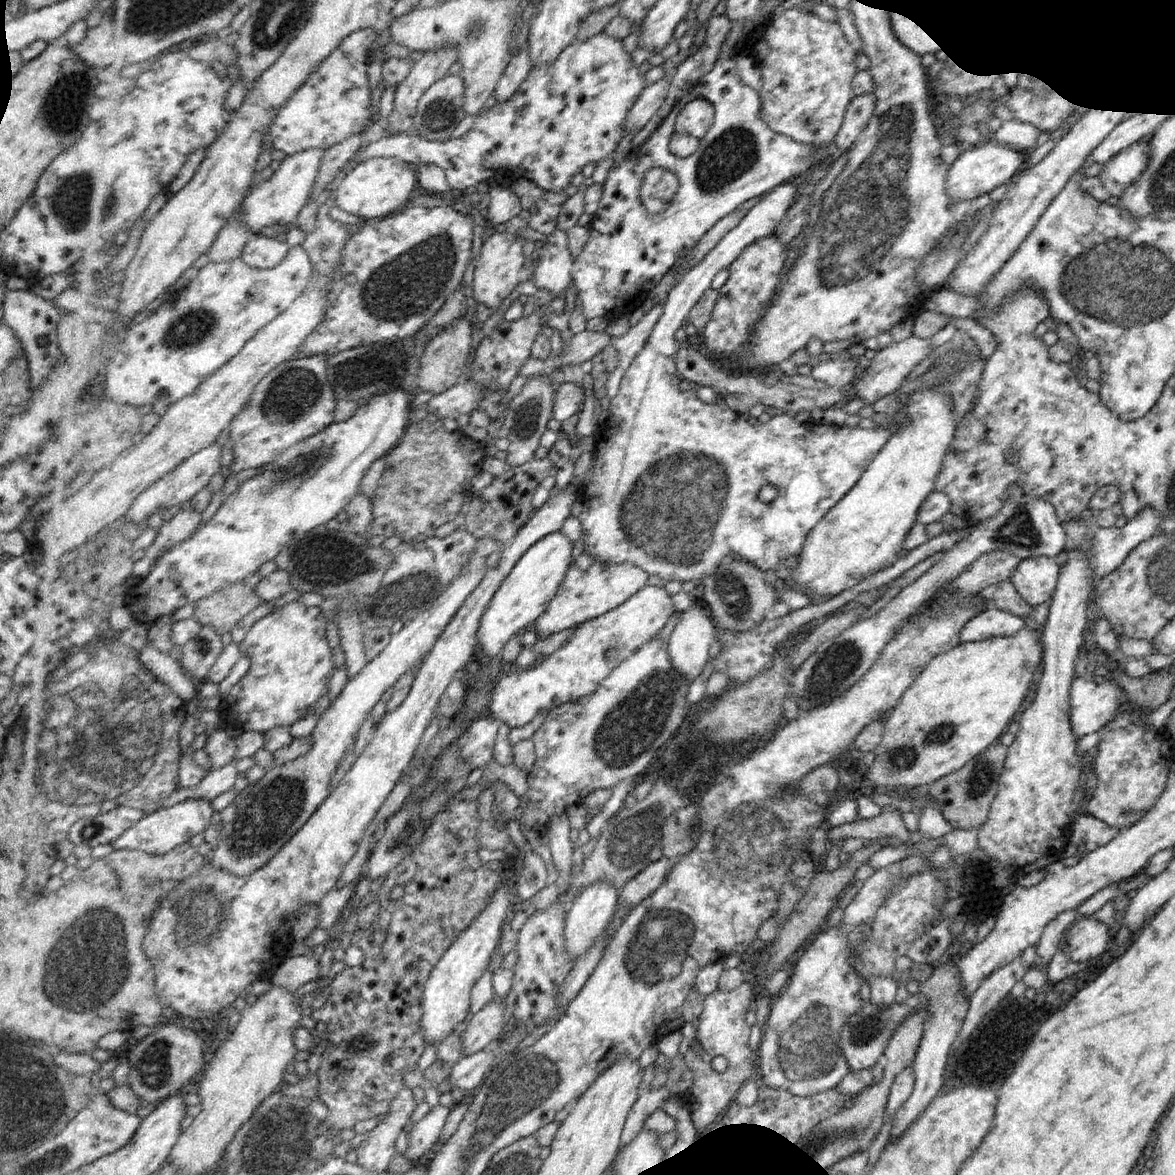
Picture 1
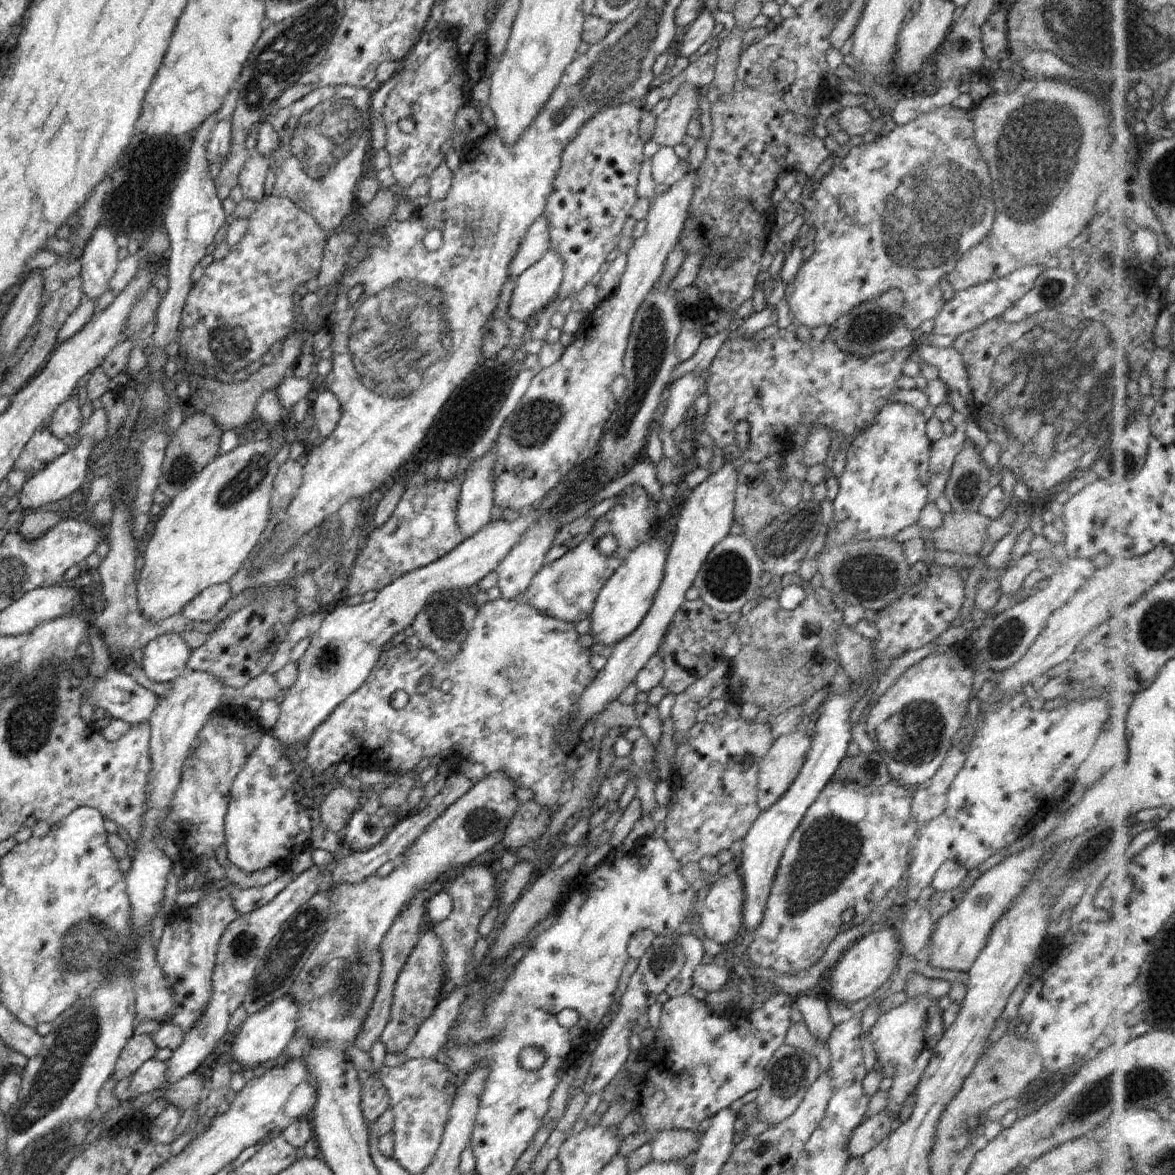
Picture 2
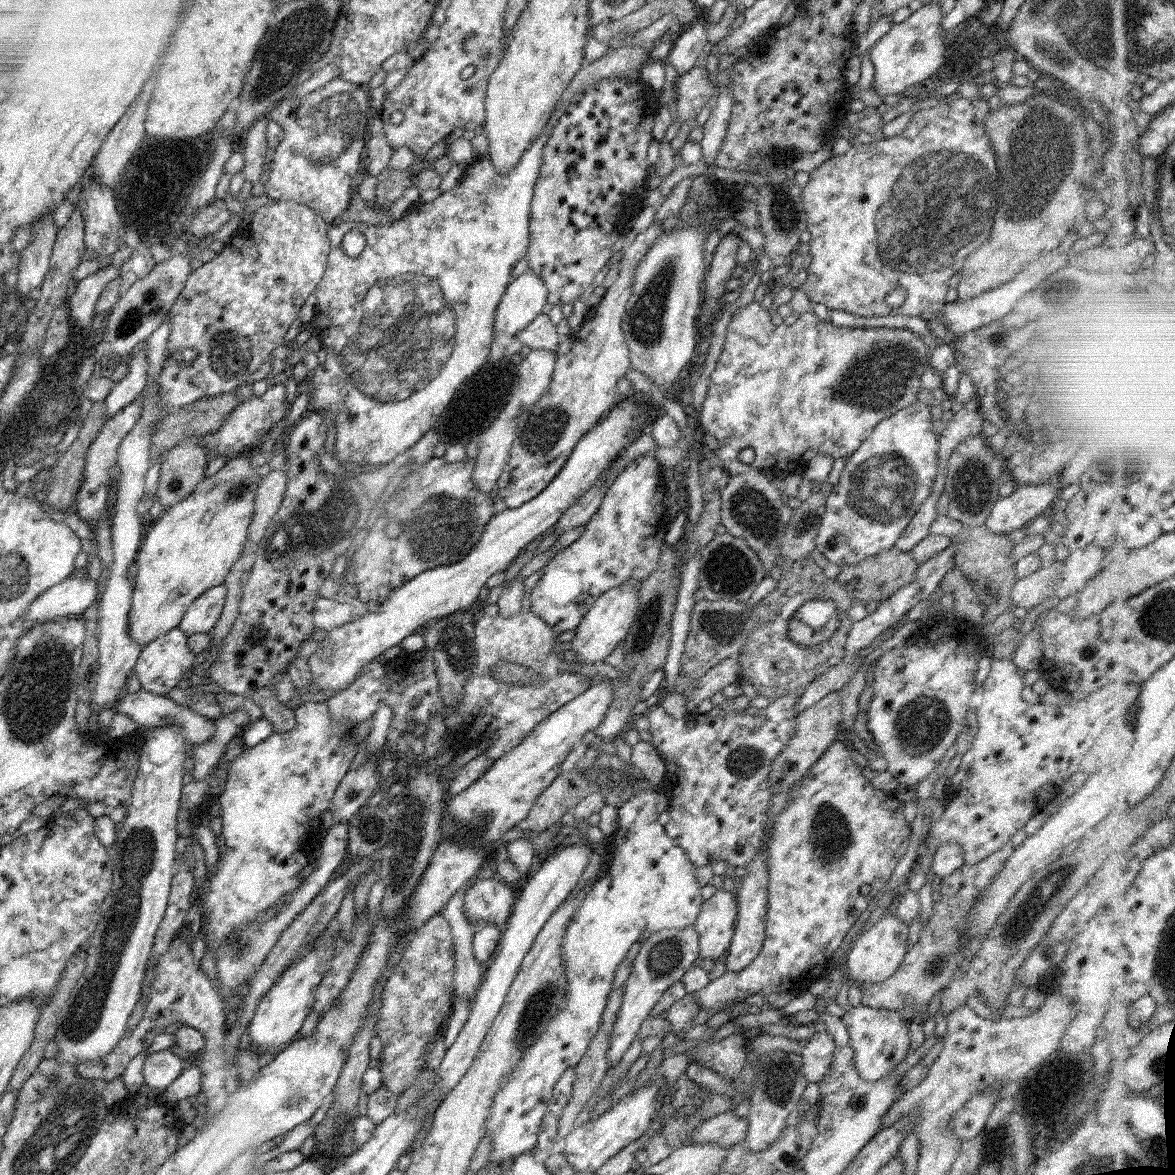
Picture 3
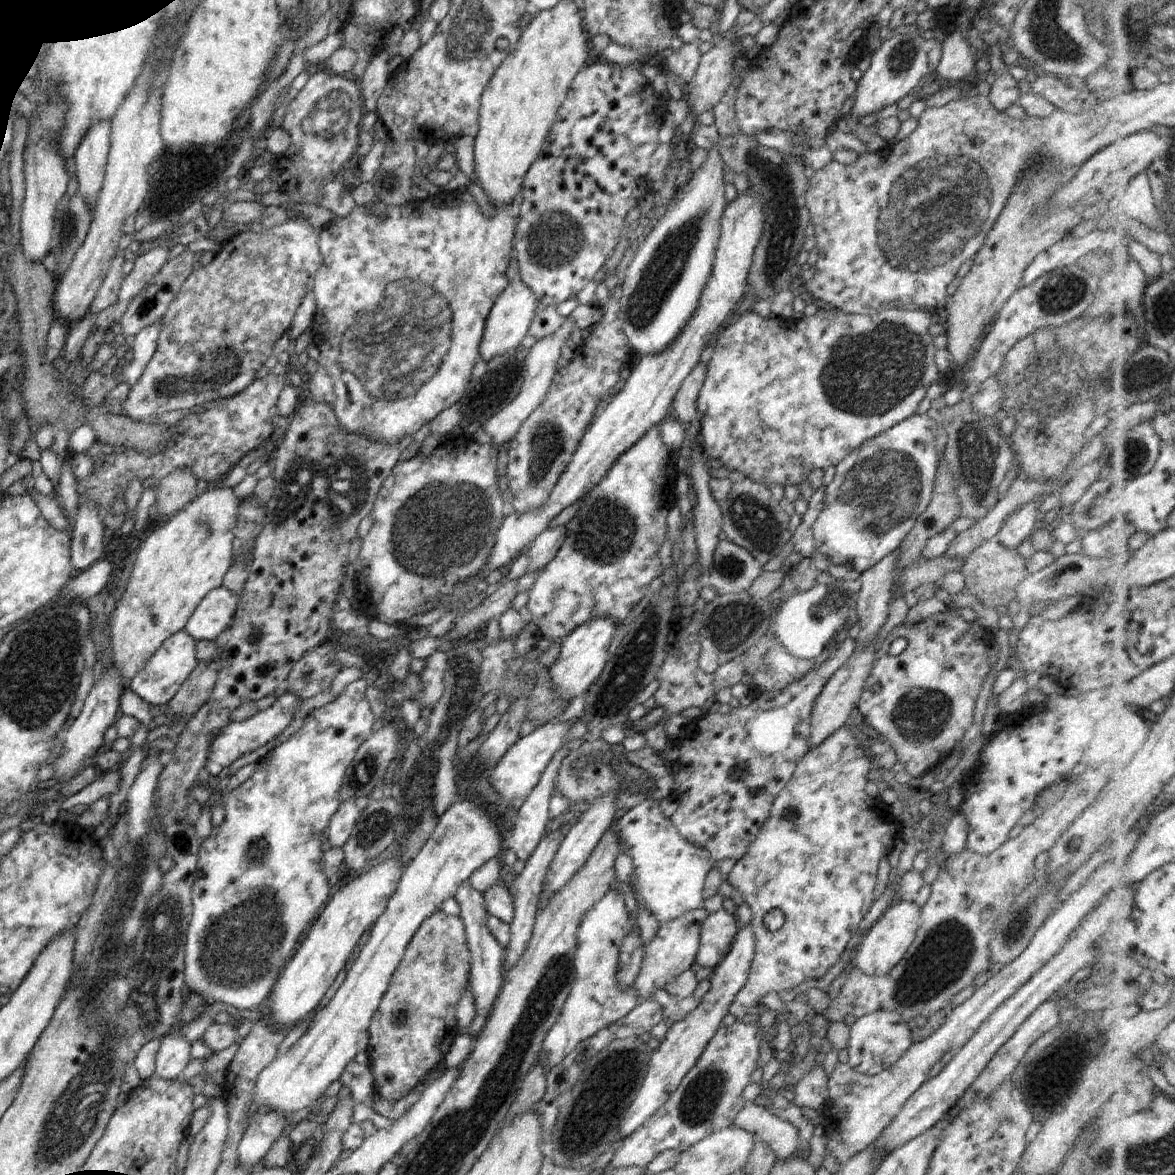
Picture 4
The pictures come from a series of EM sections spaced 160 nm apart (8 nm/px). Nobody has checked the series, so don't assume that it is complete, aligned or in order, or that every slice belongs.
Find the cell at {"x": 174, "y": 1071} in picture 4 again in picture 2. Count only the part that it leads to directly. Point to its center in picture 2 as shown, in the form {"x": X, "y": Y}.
{"x": 151, "y": 1077}

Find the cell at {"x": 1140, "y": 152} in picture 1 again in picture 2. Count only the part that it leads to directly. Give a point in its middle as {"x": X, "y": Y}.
{"x": 140, "y": 1049}

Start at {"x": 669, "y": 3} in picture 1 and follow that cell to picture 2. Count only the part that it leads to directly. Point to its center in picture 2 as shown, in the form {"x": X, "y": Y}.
{"x": 583, "y": 1157}

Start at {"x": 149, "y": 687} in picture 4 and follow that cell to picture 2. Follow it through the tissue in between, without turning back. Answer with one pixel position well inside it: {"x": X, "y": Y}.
{"x": 166, "y": 658}

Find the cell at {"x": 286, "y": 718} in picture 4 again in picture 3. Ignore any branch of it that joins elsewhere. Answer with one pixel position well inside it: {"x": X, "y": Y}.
{"x": 147, "y": 710}

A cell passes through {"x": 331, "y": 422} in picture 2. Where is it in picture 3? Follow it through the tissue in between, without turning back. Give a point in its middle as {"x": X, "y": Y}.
{"x": 321, "y": 513}

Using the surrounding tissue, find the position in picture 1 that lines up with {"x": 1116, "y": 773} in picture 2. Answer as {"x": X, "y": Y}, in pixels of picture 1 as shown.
{"x": 79, "y": 340}

